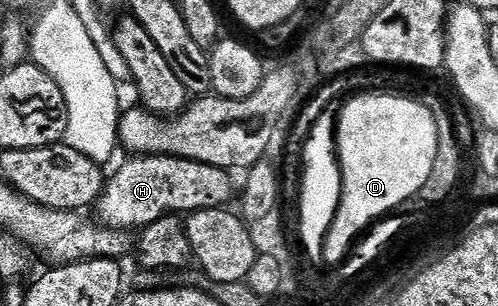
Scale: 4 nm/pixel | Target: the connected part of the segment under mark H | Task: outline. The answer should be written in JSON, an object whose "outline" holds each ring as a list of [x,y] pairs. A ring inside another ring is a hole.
{"outline":[[[137,155],[129,161],[117,174],[110,176],[105,182],[105,189],[95,206],[96,216],[101,224],[112,229],[126,231],[141,231],[145,226],[155,223],[160,217],[169,214],[188,215],[195,211],[222,208],[229,202],[233,191],[230,172],[226,169],[215,168],[211,164],[201,164],[198,161],[188,161],[182,157],[150,157]]]}

